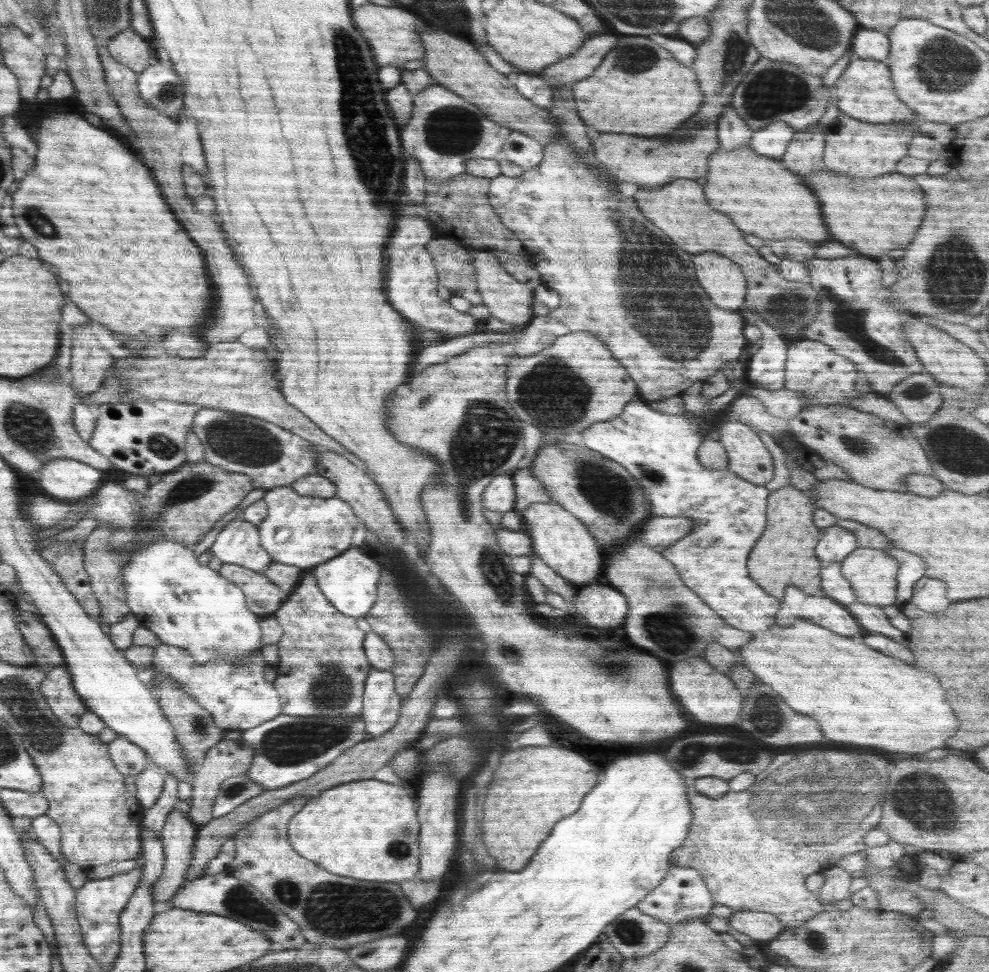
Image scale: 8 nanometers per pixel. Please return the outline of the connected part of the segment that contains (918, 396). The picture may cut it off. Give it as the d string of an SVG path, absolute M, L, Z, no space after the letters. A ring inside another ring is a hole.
M928 373L911 374L908 378L898 382L891 392L884 395L889 402L894 403L898 410L912 423L928 422L943 402L939 394L938 382Z

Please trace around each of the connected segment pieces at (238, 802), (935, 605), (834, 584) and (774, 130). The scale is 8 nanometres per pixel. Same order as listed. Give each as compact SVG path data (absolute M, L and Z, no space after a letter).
M246 773L228 778L220 785L216 794L212 817L217 819L226 816L238 806L242 806L248 800L254 799L262 793L263 788L252 782L252 780L248 780Z
M922 577L914 585L909 602L926 612L942 612L950 606L946 598L946 584L937 578Z
M841 562L824 564L820 576L822 592L828 598L845 606L857 602L855 590L850 582L842 576Z
M773 122L753 133L748 145L762 156L781 158L787 150L788 142L794 138L795 131L785 122Z

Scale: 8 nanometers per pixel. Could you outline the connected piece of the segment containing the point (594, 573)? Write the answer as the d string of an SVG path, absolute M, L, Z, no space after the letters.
M557 502L531 504L522 514L532 539L533 551L556 573L574 587L594 585L605 565L605 556L588 527Z

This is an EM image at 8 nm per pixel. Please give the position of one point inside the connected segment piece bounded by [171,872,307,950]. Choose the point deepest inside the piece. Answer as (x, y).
(222, 894)

